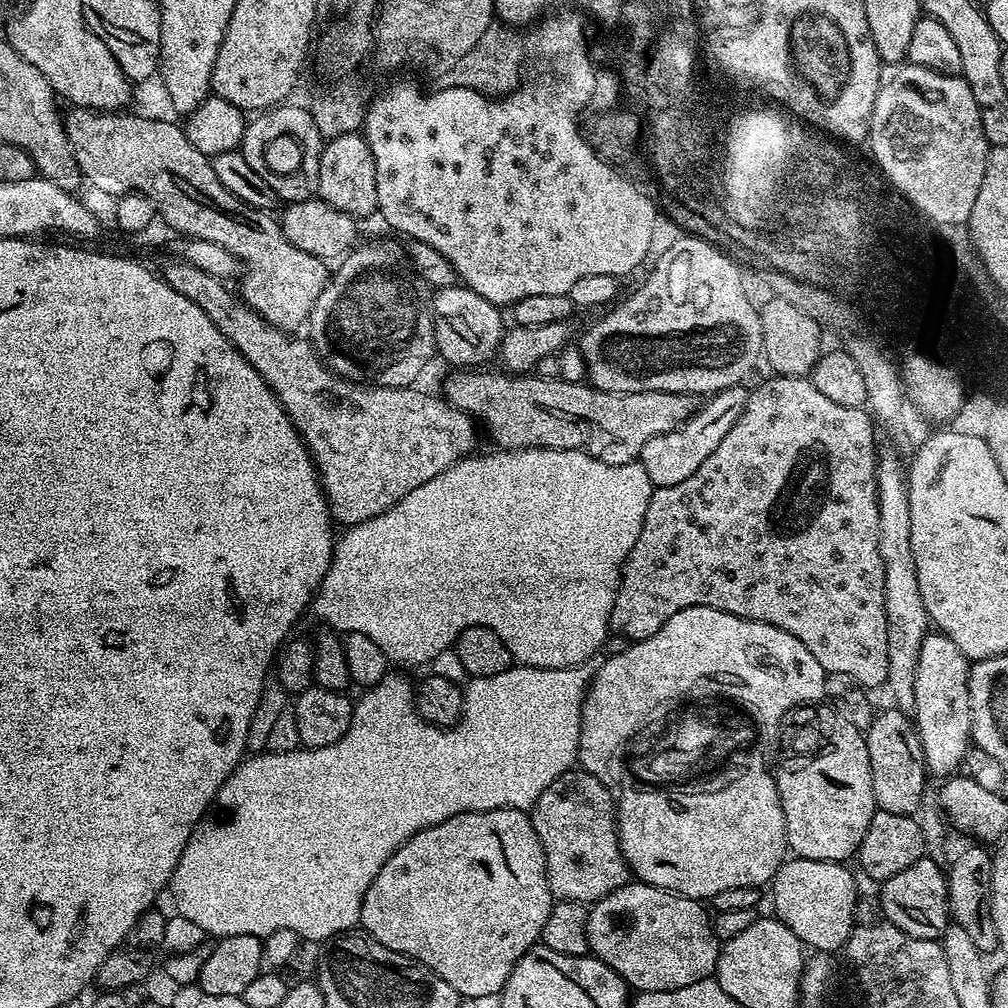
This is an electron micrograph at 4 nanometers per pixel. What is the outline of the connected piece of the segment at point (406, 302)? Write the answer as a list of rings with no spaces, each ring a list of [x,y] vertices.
[[[368,244],[359,248],[349,251],[335,265],[337,268],[329,275],[328,285],[318,294],[318,302],[314,302],[306,321],[307,339],[322,363],[343,380],[374,388],[415,385],[420,371],[436,352],[429,289],[410,267],[401,248],[390,244]]]

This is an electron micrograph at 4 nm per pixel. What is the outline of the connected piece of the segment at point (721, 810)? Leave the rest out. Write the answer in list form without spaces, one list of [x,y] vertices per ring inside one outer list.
[[[767,767],[760,772],[752,772],[752,776],[744,776],[740,784],[732,784],[732,788],[724,788],[724,792],[712,792],[712,796],[660,796],[660,792],[631,792],[625,787],[616,800],[616,833],[628,871],[639,883],[665,888],[667,892],[675,892],[678,896],[688,896],[701,902],[707,901],[714,894],[722,894],[722,890],[767,885],[784,863],[788,848],[788,835],[784,833],[784,811],[778,798],[776,777]]]

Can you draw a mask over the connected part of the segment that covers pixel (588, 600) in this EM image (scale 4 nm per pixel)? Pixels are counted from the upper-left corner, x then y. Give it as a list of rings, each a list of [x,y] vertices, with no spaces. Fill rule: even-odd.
[[[513,448],[511,450],[491,450],[485,456],[476,456],[477,454],[469,454],[464,459],[459,460],[454,466],[450,466],[446,470],[442,470],[438,474],[438,478],[430,478],[430,482],[422,482],[422,486],[418,486],[418,490],[410,490],[410,494],[406,494],[406,498],[402,498],[394,506],[390,506],[390,510],[386,510],[382,514],[378,514],[374,518],[370,518],[361,524],[351,525],[347,529],[348,532],[344,537],[335,541],[332,549],[332,561],[326,570],[324,580],[320,583],[319,590],[316,591],[315,597],[310,605],[311,611],[316,611],[316,616],[320,620],[325,620],[329,629],[335,630],[340,634],[353,632],[354,634],[366,634],[370,638],[370,642],[375,642],[378,650],[382,650],[382,654],[386,654],[386,658],[393,664],[424,664],[431,665],[434,658],[442,651],[451,649],[457,638],[462,634],[462,630],[466,630],[470,626],[486,626],[490,630],[494,630],[494,634],[498,634],[498,638],[502,638],[502,642],[506,642],[506,650],[510,650],[513,661],[517,665],[525,668],[567,668],[575,669],[575,664],[584,664],[600,647],[604,644],[604,639],[610,636],[610,610],[614,610],[614,598],[616,591],[620,585],[620,574],[624,570],[624,564],[628,560],[630,550],[634,546],[634,542],[638,542],[638,534],[642,534],[642,522],[646,518],[646,506],[650,506],[650,498],[654,491],[654,486],[650,482],[650,474],[646,474],[646,470],[640,463],[633,462],[631,464],[607,464],[598,458],[594,458],[589,452],[584,452],[581,448],[578,450],[566,450],[565,448]]]

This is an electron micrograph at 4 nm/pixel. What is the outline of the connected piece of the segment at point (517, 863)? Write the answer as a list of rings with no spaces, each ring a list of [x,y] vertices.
[[[499,808],[458,814],[438,826],[423,828],[418,834],[411,836],[405,844],[401,844],[382,866],[382,870],[378,870],[378,878],[370,882],[370,890],[366,890],[366,898],[360,907],[359,927],[382,946],[401,952],[411,960],[426,965],[431,972],[438,974],[438,978],[442,978],[442,982],[450,982],[450,986],[454,986],[454,990],[462,998],[468,999],[469,996],[472,1000],[480,1000],[483,996],[499,997],[522,954],[536,947],[542,934],[542,926],[546,926],[546,918],[550,918],[553,903],[554,897],[546,878],[546,858],[542,842],[538,842],[538,834],[532,825],[531,815],[518,808]]]

